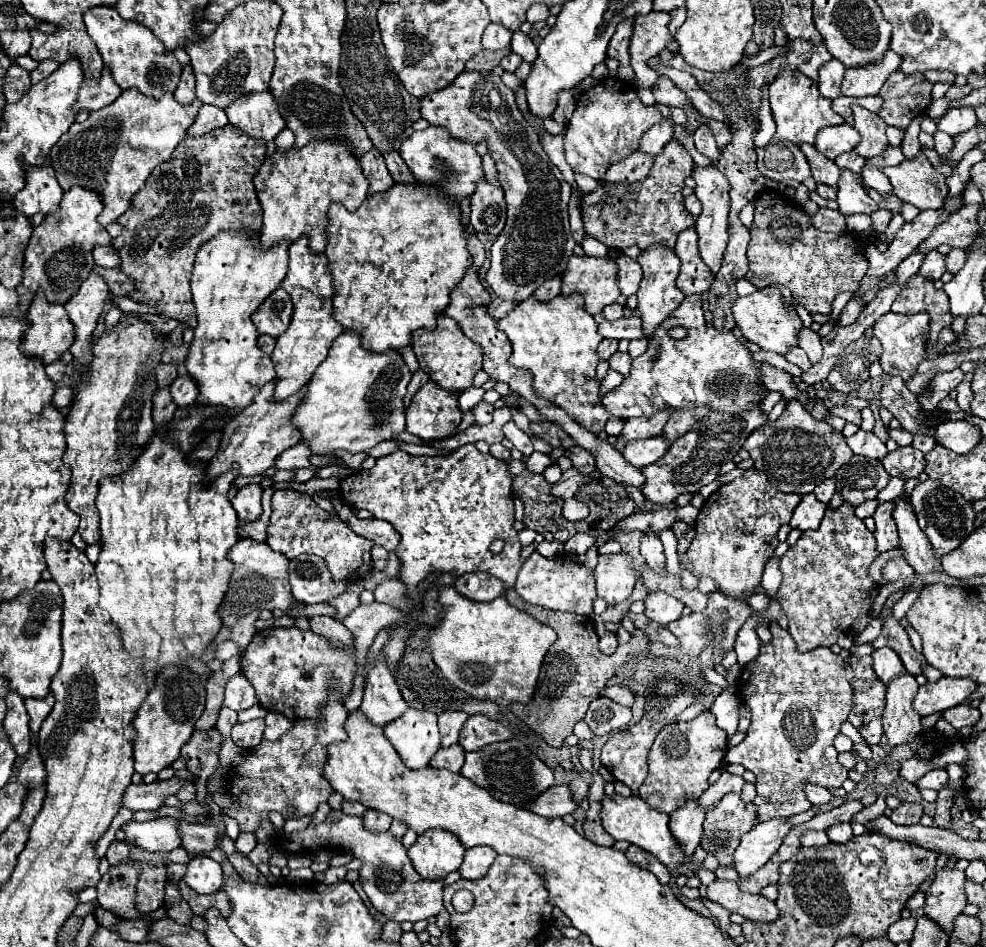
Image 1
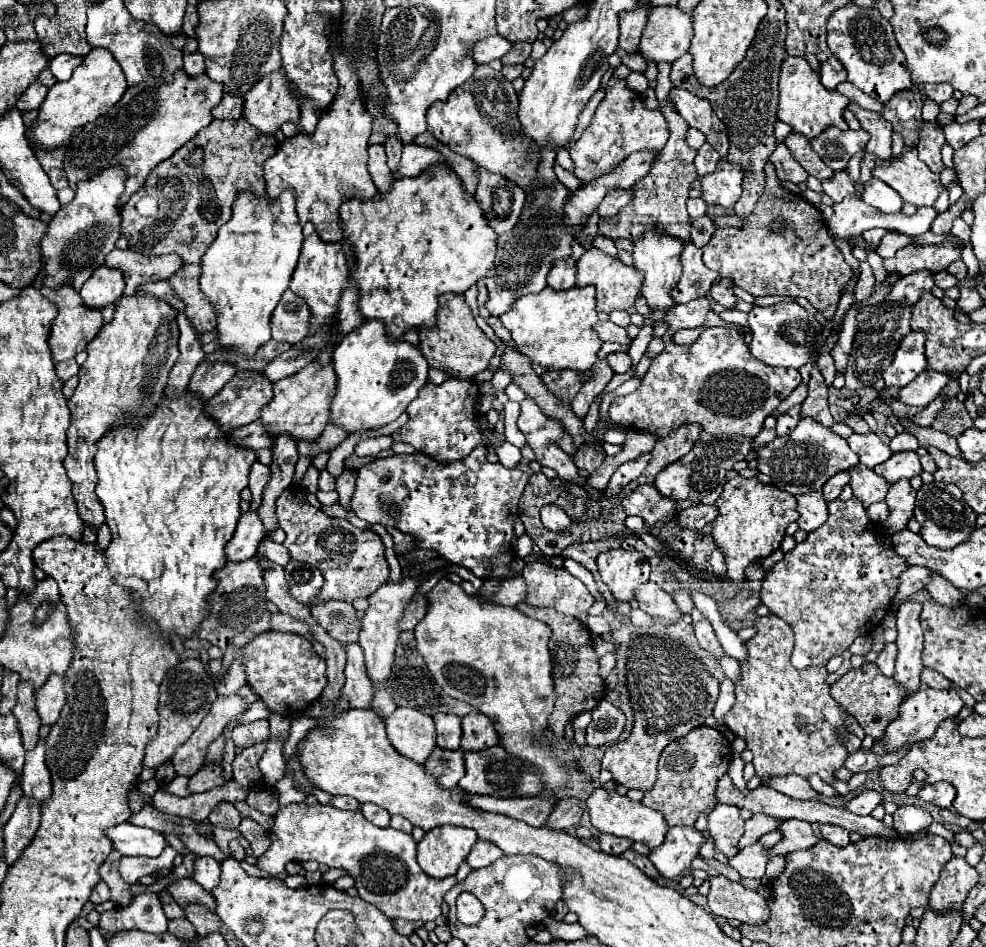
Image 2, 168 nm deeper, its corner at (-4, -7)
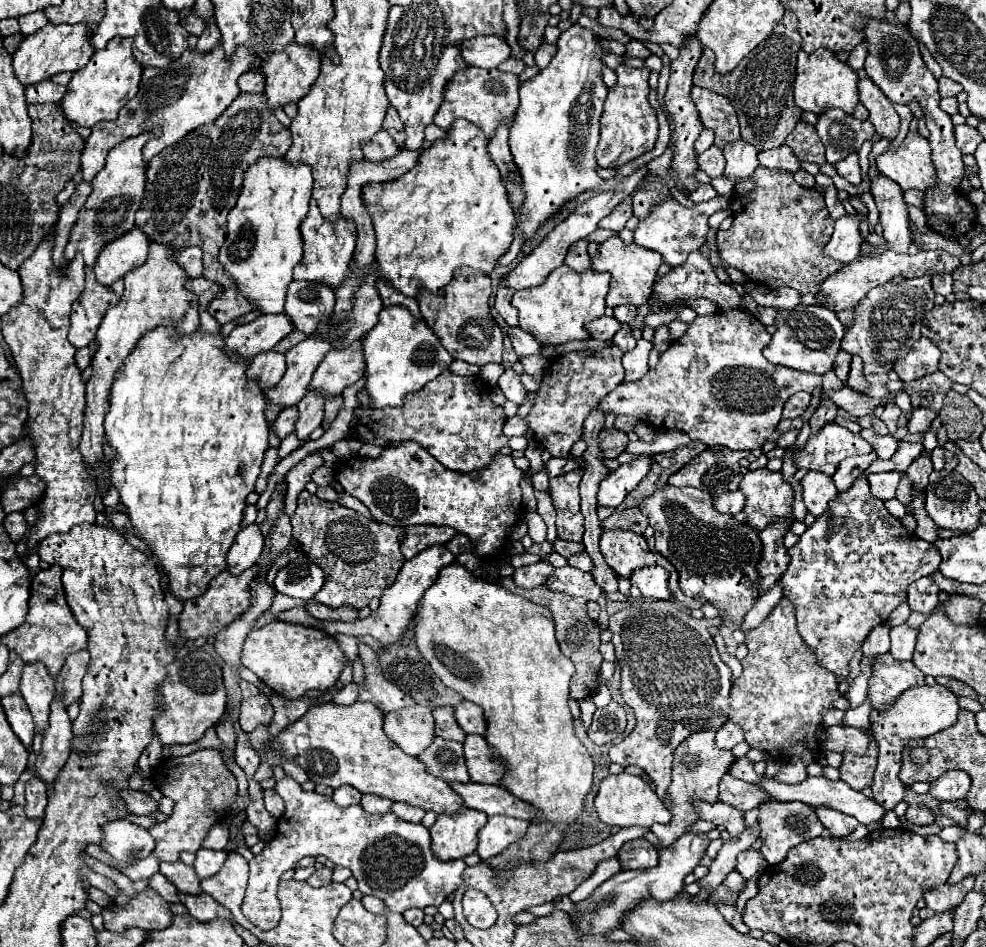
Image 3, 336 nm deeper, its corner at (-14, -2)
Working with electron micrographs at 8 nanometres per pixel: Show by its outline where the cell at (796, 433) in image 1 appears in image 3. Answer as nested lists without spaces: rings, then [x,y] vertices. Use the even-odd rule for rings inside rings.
[[[828,423],[820,429],[820,433],[810,435],[806,447],[794,453],[794,461],[798,469],[834,475],[842,459],[870,451],[872,447],[858,433],[852,433],[836,423]]]

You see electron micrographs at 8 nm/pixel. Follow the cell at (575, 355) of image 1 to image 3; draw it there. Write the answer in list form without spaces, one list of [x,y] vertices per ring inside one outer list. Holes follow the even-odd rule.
[[[560,265],[560,269],[552,271],[540,287],[516,291],[512,305],[518,309],[520,327],[528,331],[540,345],[562,345],[574,339],[590,339],[584,325],[604,315],[604,297],[608,293],[608,283],[608,273],[598,273],[592,269],[578,273],[568,265]]]

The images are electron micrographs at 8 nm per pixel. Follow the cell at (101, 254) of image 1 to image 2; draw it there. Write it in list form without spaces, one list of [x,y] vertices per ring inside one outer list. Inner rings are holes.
[[[112,250],[104,258],[104,266],[122,270],[124,280],[126,280],[124,294],[132,294],[136,290],[136,286],[142,282],[166,280],[168,276],[172,276],[182,266],[182,260],[176,254],[148,258],[148,256],[140,256],[132,250]]]

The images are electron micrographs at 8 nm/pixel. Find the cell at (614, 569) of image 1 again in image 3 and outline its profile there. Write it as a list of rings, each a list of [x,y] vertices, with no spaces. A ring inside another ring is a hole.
[[[612,529],[604,531],[600,537],[600,551],[606,563],[620,575],[630,577],[634,569],[656,565],[654,555],[650,553],[646,539],[632,531]]]

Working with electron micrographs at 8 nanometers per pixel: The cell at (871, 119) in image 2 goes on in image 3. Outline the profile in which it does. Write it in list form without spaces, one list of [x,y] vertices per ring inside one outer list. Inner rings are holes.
[[[870,77],[858,81],[858,93],[860,93],[860,103],[870,113],[868,121],[876,127],[876,133],[880,137],[894,139],[900,129],[900,117],[892,107],[892,101],[872,83]]]

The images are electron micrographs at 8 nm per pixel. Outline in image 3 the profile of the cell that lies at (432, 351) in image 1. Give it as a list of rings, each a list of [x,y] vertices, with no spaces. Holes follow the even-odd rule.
[[[460,269],[456,273],[456,279],[450,281],[444,295],[432,295],[428,291],[420,293],[418,305],[422,319],[428,323],[428,327],[434,329],[434,333],[440,337],[442,345],[448,349],[448,353],[454,359],[472,363],[472,365],[486,365],[486,363],[502,363],[502,331],[498,323],[490,315],[488,299],[490,299],[492,287],[490,277],[486,273],[476,273],[474,269]]]

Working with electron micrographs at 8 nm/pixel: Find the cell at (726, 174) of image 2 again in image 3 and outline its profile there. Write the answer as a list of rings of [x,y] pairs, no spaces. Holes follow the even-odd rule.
[[[738,139],[732,145],[726,145],[724,157],[726,157],[724,175],[734,183],[748,179],[758,167],[758,149],[754,145],[748,145],[744,139]]]

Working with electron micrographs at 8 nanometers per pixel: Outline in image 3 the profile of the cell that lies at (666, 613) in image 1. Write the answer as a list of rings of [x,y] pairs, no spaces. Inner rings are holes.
[[[654,565],[654,567],[646,567],[646,569],[636,569],[636,573],[632,573],[630,583],[636,585],[640,589],[640,593],[646,599],[670,599],[670,591],[668,591],[668,571]]]

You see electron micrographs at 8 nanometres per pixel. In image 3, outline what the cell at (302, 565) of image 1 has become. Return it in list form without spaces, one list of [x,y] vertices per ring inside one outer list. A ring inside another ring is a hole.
[[[298,555],[286,567],[282,567],[274,581],[274,589],[294,599],[312,599],[324,585],[324,571],[314,565],[306,555]]]

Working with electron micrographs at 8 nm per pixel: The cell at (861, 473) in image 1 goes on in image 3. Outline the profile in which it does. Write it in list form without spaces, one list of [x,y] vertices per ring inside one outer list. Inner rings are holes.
[[[890,471],[890,473],[876,473],[876,475],[868,475],[868,483],[872,489],[872,495],[886,501],[896,497],[896,487],[900,481],[900,473]]]

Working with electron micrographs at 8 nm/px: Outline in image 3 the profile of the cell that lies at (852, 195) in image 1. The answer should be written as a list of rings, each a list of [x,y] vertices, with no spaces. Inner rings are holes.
[[[856,213],[854,217],[850,217],[850,215],[840,217],[834,225],[832,239],[824,247],[824,255],[834,261],[840,261],[840,263],[854,261],[860,255],[858,247],[862,245],[860,221],[862,221],[860,213]]]

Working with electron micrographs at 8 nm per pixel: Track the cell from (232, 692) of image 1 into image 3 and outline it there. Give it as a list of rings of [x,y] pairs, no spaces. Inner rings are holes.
[[[200,749],[186,757],[168,757],[164,759],[156,771],[154,771],[156,787],[162,791],[162,795],[174,799],[174,813],[164,823],[156,823],[150,829],[150,835],[156,837],[156,849],[150,857],[144,861],[138,861],[136,865],[126,867],[126,875],[132,881],[148,879],[158,871],[158,859],[160,861],[176,861],[180,851],[196,853],[208,835],[210,827],[226,813],[230,803],[236,797],[236,777],[228,771],[228,767],[222,763],[218,749]]]

